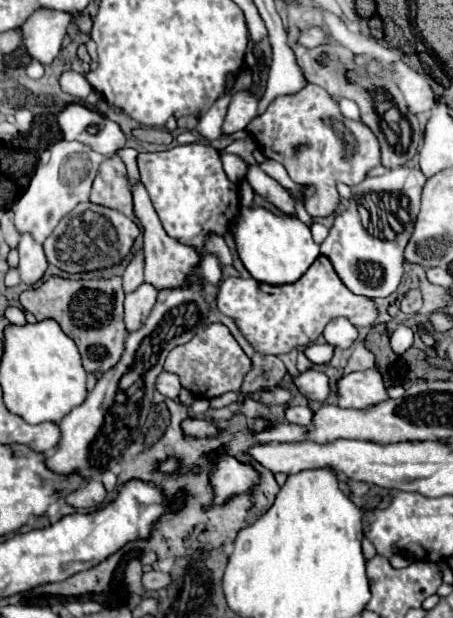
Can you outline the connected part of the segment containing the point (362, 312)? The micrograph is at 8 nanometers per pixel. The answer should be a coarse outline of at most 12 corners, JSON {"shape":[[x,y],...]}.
{"shape":[[326,256],[298,282],[226,278],[218,310],[258,352],[312,344],[332,318],[378,316]]}

